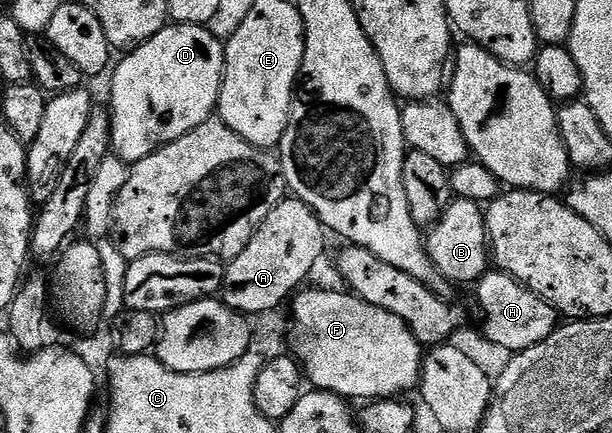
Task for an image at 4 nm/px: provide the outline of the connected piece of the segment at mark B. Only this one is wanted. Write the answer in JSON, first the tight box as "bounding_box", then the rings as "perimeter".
{"bounding_box":[424,197,491,284],"perimeter":[[[454,197],[441,213],[441,219],[433,223],[424,243],[433,267],[450,284],[475,284],[490,269],[491,247],[485,232],[485,210],[471,200]]]}

